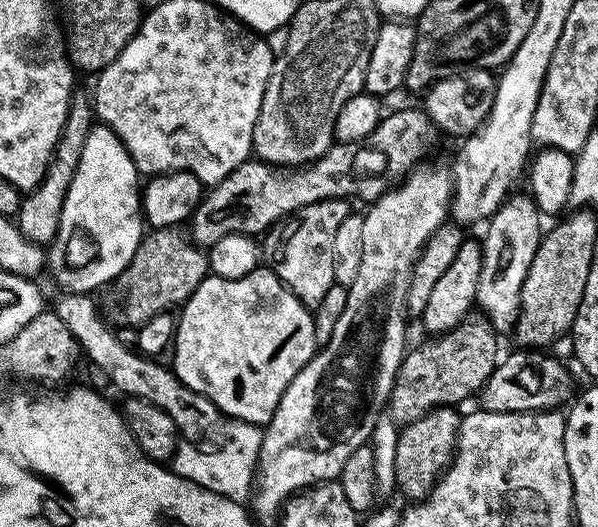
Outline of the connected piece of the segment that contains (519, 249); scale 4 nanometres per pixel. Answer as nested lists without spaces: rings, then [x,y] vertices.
[[[525,192],[516,193],[507,196],[494,216],[489,219],[485,226],[486,238],[481,238],[480,241],[482,267],[476,305],[498,331],[513,330],[514,324],[518,322],[520,291],[524,287],[528,267],[532,267],[532,255],[536,255],[536,247],[544,236],[544,217],[539,213],[533,197]]]

